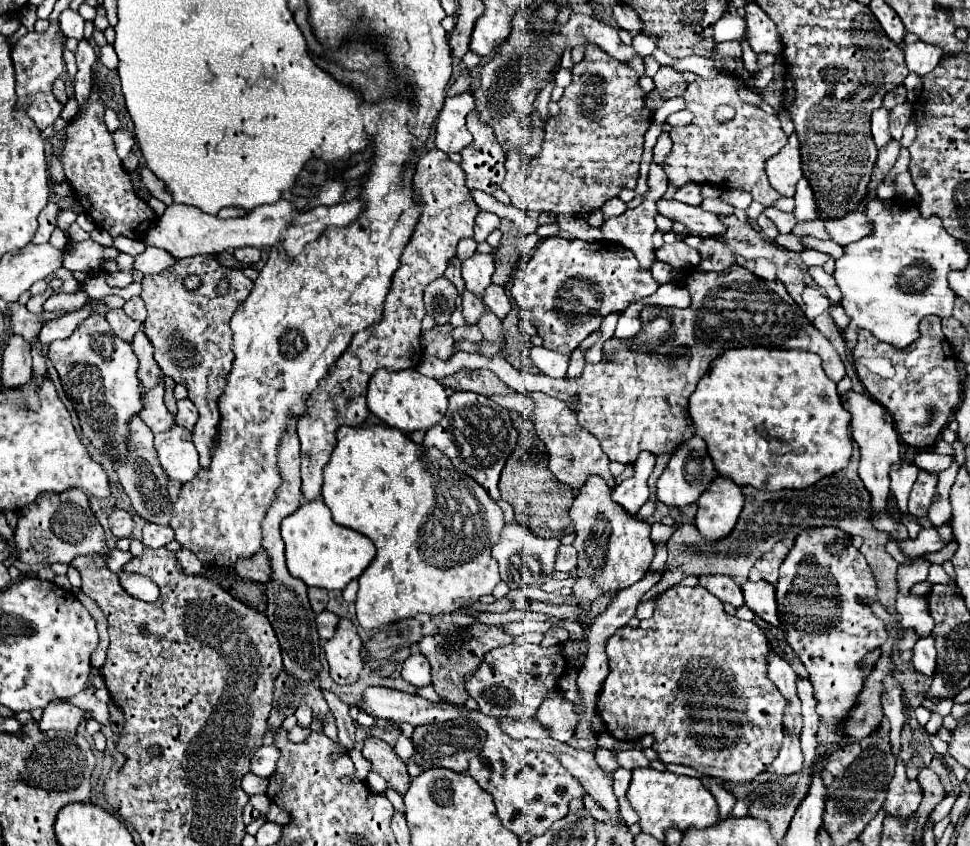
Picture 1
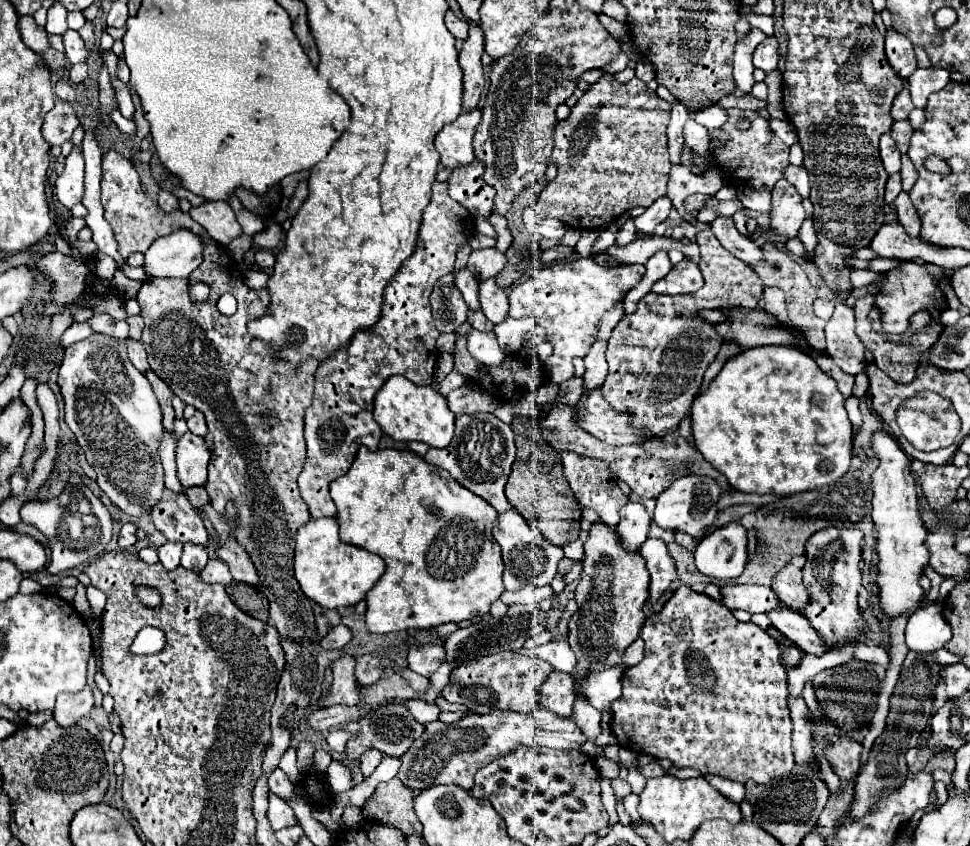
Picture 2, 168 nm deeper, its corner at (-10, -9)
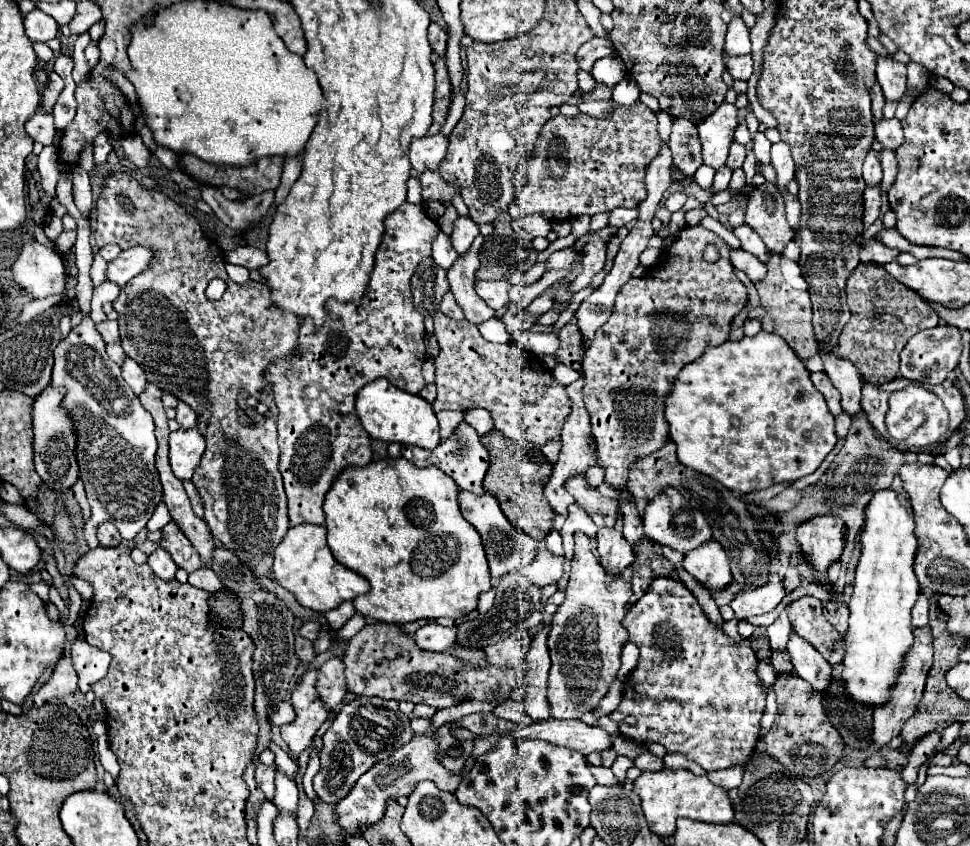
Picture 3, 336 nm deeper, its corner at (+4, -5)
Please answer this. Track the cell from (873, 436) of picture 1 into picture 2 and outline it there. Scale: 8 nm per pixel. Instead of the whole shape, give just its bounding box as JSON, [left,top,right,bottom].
[873,430,929,618]

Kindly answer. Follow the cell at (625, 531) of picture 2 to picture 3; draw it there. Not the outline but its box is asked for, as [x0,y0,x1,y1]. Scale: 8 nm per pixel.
[597,528,635,576]

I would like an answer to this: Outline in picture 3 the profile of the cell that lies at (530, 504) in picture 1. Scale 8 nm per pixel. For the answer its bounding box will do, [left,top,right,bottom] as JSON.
[483,430,555,540]

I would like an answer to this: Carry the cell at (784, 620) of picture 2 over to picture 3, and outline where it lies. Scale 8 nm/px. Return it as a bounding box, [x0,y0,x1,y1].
[787,632,831,692]

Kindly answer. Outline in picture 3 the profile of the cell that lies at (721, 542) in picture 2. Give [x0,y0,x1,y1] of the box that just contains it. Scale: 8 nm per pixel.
[683,538,731,592]

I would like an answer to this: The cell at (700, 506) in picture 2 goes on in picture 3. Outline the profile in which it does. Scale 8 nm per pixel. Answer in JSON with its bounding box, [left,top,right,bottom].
[643,488,711,554]

